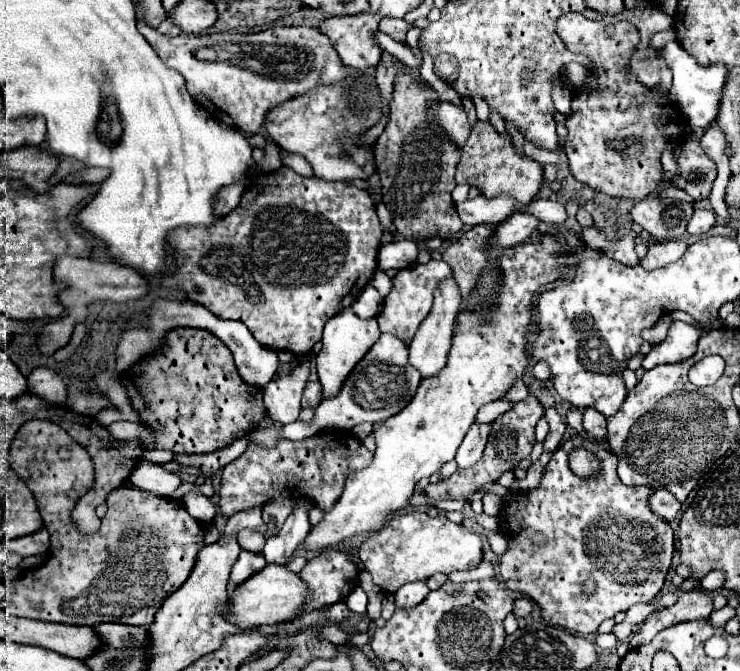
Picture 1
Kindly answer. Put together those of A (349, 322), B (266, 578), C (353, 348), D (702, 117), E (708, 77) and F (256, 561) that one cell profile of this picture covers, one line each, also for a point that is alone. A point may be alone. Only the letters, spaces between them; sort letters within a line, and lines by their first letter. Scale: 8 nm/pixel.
A C
B
D E
F

